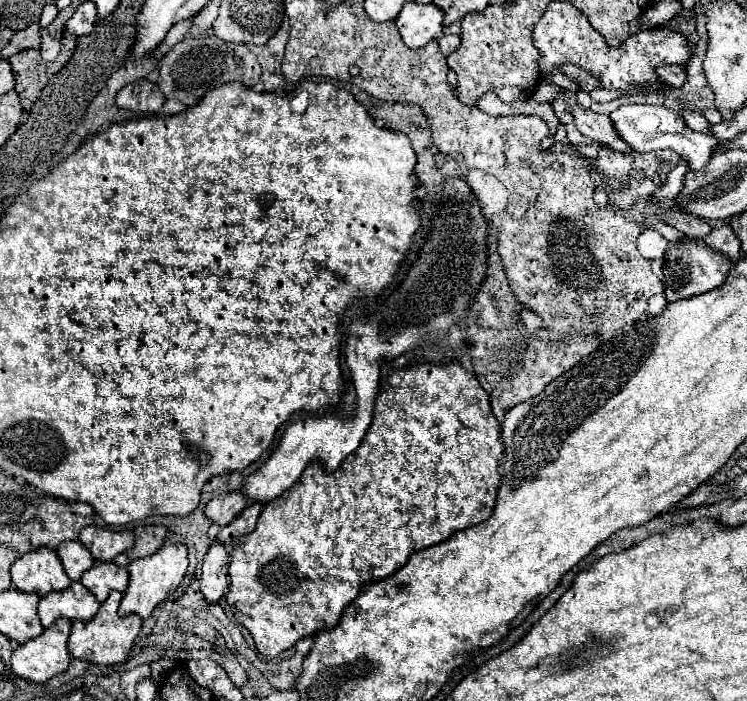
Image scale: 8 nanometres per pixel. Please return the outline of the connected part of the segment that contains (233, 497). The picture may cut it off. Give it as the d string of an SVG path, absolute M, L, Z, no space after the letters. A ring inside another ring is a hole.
M241 489L239 491L231 491L231 493L223 493L223 495L213 497L207 503L205 515L223 527L223 525L231 523L231 519L235 515L239 515L247 507L247 503L249 501L247 501L247 497L245 497L245 493Z

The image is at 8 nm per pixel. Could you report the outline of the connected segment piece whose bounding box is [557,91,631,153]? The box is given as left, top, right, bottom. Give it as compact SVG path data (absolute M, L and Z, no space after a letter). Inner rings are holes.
M559 91L557 93L557 99L561 99L571 115L573 115L573 125L589 139L601 143L601 145L609 145L613 151L619 151L619 153L631 153L629 147L625 145L625 141L621 141L617 137L617 133L613 133L613 125L609 125L609 117L607 115L599 115L591 109L585 109L579 105L575 93L571 91Z

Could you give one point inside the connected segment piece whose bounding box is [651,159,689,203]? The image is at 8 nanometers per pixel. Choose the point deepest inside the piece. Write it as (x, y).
(674, 182)

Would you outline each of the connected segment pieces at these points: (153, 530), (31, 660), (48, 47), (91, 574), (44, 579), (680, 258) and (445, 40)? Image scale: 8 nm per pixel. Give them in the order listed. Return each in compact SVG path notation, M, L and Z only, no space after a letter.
M137 525L135 527L135 545L127 551L129 559L141 559L155 553L167 535L167 527L163 525Z
M57 619L53 627L45 629L39 637L19 645L11 657L13 671L27 679L39 683L39 675L51 679L63 673L71 663L71 653L67 649L67 637L71 631L69 619Z
M43 33L43 43L41 43L41 57L45 61L53 61L59 53L59 43L53 43L51 39L47 39L47 33Z
M99 563L83 573L81 583L97 597L97 601L105 601L113 589L125 591L129 583L127 567L121 567L117 563Z
M39 547L19 557L11 567L11 579L17 589L37 595L63 591L71 585L71 579L51 547Z
M699 239L697 241L671 243L669 249L665 251L665 265L663 265L665 297L671 303L671 301L679 301L679 299L687 299L687 297L693 297L693 295L713 291L727 279L729 269L731 269L731 259L715 253L713 249L709 249Z
M443 35L443 37L439 37L437 41L439 41L439 49L441 49L441 53L447 57L449 53L453 53L453 51L459 47L461 37L459 37L459 35Z

